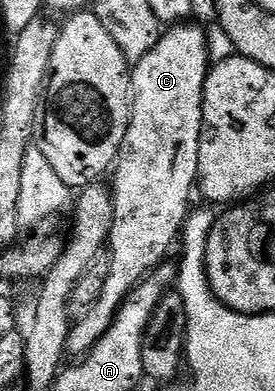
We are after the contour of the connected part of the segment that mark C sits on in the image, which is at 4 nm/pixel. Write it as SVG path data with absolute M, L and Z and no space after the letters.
M178 23L172 27L166 28L162 32L160 39L155 43L155 47L151 51L147 51L147 55L143 55L141 61L136 62L131 69L131 108L129 111L129 126L125 132L125 138L121 144L120 151L117 152L117 160L115 168L112 170L113 185L111 184L111 192L113 195L113 226L109 232L109 240L107 242L107 264L109 266L109 274L107 275L107 283L103 283L103 295L99 295L99 299L93 305L93 308L87 312L80 314L76 318L75 324L70 328L69 338L67 339L67 350L70 354L78 353L84 355L90 353L95 347L95 343L99 343L99 339L103 339L103 335L111 327L113 316L117 313L118 307L127 299L127 295L137 284L148 277L158 265L166 260L165 257L169 253L169 248L173 245L173 240L182 236L185 228L185 218L191 212L191 204L189 205L189 196L195 193L197 184L197 167L199 165L199 143L201 142L201 123L203 121L203 91L205 90L205 77L211 68L211 60L209 61L209 45L205 42L205 33L199 26L194 23Z

